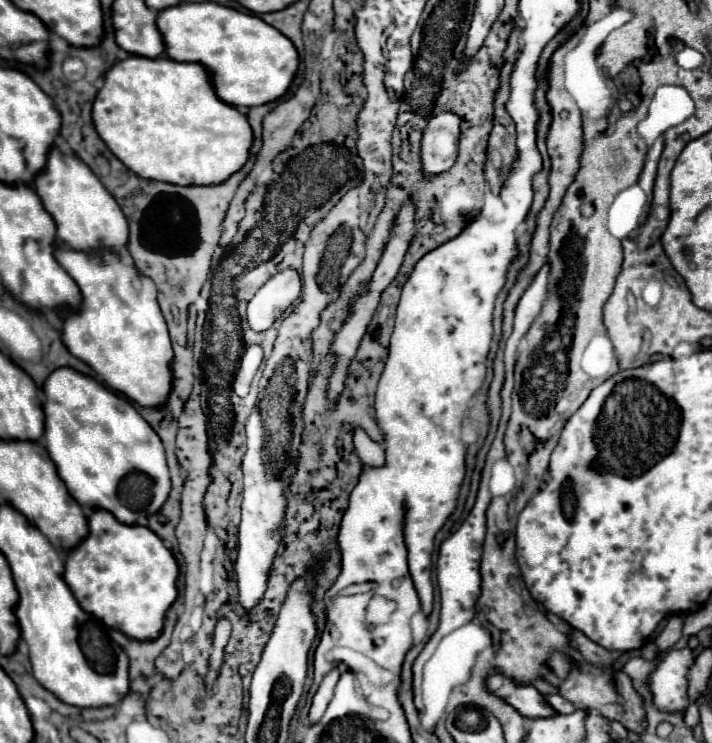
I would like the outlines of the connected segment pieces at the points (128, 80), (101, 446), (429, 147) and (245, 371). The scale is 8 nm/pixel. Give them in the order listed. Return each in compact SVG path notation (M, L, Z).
M130 56L106 72L104 86L94 100L94 124L106 146L132 172L148 180L178 186L214 186L238 172L250 154L252 128L248 118L234 106L222 102L212 86L210 74L202 64L186 64L170 58Z
M72 368L54 370L44 384L46 404L46 450L54 460L60 478L80 506L108 510L122 524L136 524L138 514L118 500L118 484L128 472L150 472L166 476L166 498L170 494L170 472L164 446L158 434L136 412L136 408L116 394L108 392L96 380L86 378Z
M446 112L432 116L422 138L422 164L428 174L446 172L458 154L460 120Z
M250 344L246 348L246 352L242 354L240 368L238 368L238 374L236 374L236 380L234 380L234 392L238 396L248 394L250 382L252 382L256 370L258 370L258 366L262 364L262 356L264 356L264 350L262 350L260 344Z

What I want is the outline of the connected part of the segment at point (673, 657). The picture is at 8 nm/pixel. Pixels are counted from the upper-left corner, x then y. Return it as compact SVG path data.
M690 648L672 650L664 654L662 662L650 676L650 688L654 694L654 704L660 710L686 710L688 708L688 694L686 694L686 674L694 662Z

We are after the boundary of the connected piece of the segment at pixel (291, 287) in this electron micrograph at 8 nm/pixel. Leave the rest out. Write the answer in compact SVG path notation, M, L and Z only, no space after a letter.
M288 268L272 276L248 302L248 322L252 330L268 330L276 318L300 296L302 282L296 270Z

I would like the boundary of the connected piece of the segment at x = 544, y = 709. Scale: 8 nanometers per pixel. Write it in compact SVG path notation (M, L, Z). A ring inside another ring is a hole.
M492 674L486 686L492 694L504 698L526 718L548 718L556 714L556 710L546 702L546 698L534 686L516 684L502 674Z

